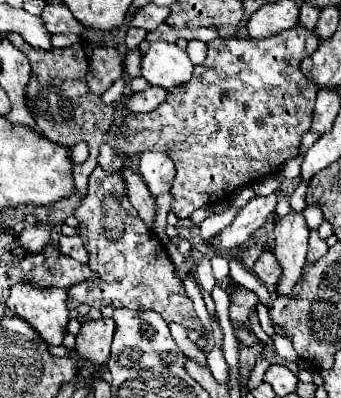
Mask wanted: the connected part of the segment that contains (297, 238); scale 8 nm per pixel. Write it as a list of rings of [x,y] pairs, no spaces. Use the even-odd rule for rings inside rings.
[[[288,213],[276,221],[276,239],[272,253],[282,265],[282,279],[276,285],[280,295],[292,295],[292,287],[300,279],[300,271],[306,263],[310,227],[302,213]]]

